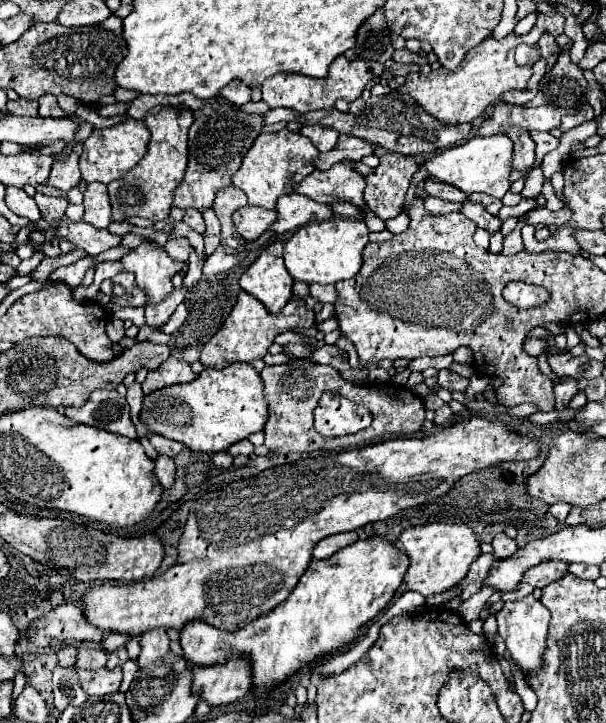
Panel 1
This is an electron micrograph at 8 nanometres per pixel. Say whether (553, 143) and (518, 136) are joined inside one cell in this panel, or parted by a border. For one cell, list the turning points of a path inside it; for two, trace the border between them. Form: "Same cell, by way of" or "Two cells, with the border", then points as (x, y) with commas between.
Two cells, with the border (526, 174), (529, 172), (529, 170), (531, 170), (531, 168), (533, 168), (533, 165), (535, 164), (536, 160), (535, 142), (532, 140), (529, 133)

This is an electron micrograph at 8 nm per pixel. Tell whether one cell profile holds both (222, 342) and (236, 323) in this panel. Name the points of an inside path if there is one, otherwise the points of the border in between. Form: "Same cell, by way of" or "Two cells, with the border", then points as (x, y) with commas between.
Same cell, by way of (234, 338)

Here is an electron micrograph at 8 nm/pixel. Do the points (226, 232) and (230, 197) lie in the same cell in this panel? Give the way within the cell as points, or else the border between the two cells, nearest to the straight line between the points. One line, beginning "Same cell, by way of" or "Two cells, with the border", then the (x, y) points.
Same cell, by way of (225, 215)

